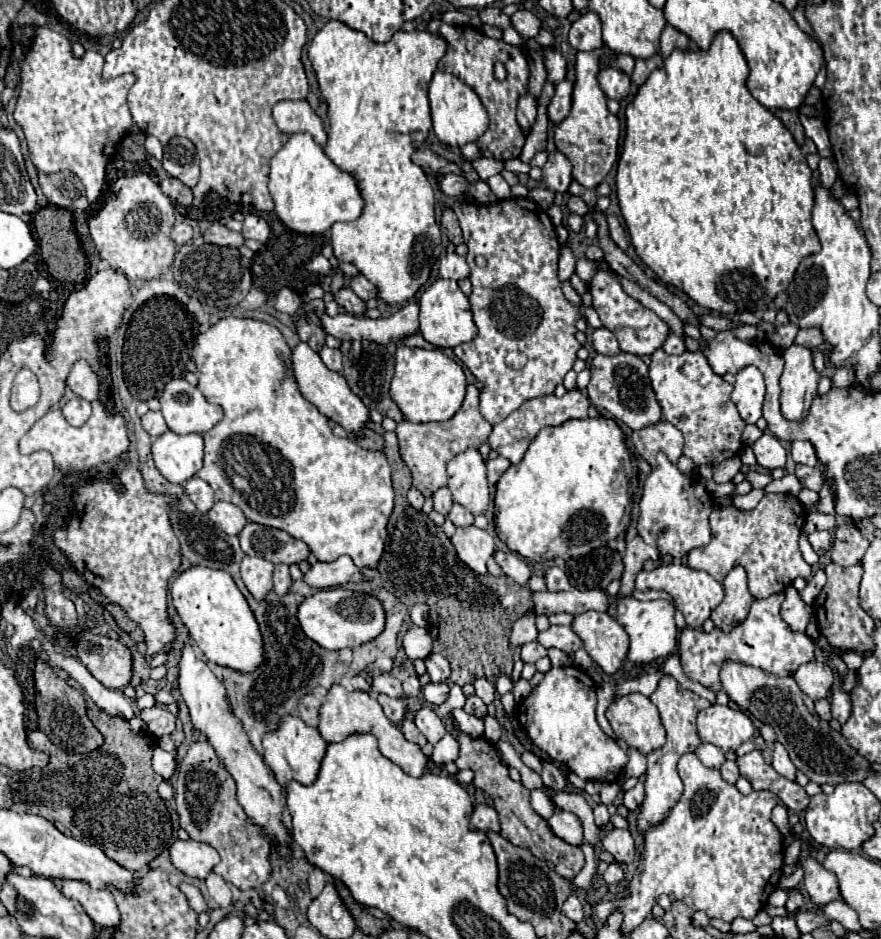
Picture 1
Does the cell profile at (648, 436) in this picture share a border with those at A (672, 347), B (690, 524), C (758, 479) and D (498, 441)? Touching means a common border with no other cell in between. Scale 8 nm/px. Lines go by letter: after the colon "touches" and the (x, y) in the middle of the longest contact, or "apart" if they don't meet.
A: apart
B: touches (664, 456)
C: apart
D: apart

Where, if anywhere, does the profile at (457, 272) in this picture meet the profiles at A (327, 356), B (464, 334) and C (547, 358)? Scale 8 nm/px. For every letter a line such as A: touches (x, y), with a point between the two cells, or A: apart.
A: apart
B: touches (448, 278)
C: touches (468, 266)

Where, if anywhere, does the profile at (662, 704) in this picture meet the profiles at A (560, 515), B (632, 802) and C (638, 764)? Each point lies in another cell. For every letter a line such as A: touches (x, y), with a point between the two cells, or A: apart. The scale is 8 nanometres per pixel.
A: apart
B: touches (643, 798)
C: touches (646, 764)

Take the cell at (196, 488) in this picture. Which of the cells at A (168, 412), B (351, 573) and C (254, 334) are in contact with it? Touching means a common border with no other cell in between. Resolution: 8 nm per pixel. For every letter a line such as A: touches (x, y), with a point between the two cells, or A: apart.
A: apart
B: apart
C: touches (208, 484)

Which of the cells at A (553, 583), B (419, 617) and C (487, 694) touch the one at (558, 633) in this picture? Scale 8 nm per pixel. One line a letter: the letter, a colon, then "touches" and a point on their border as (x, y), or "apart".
A: apart
B: apart
C: apart

